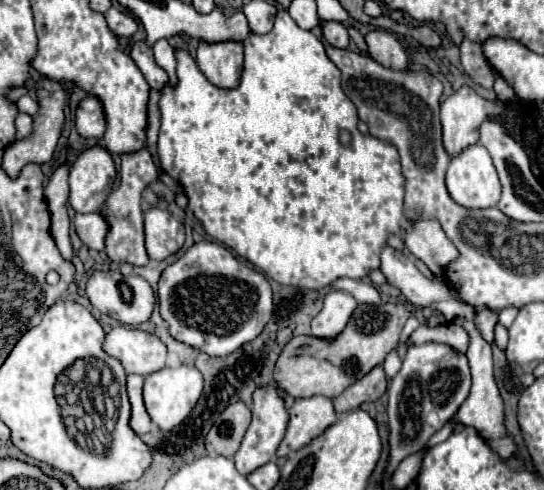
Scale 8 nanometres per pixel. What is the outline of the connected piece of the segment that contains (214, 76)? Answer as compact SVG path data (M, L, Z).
M199 42L197 66L201 72L221 88L237 86L243 70L243 42Z

